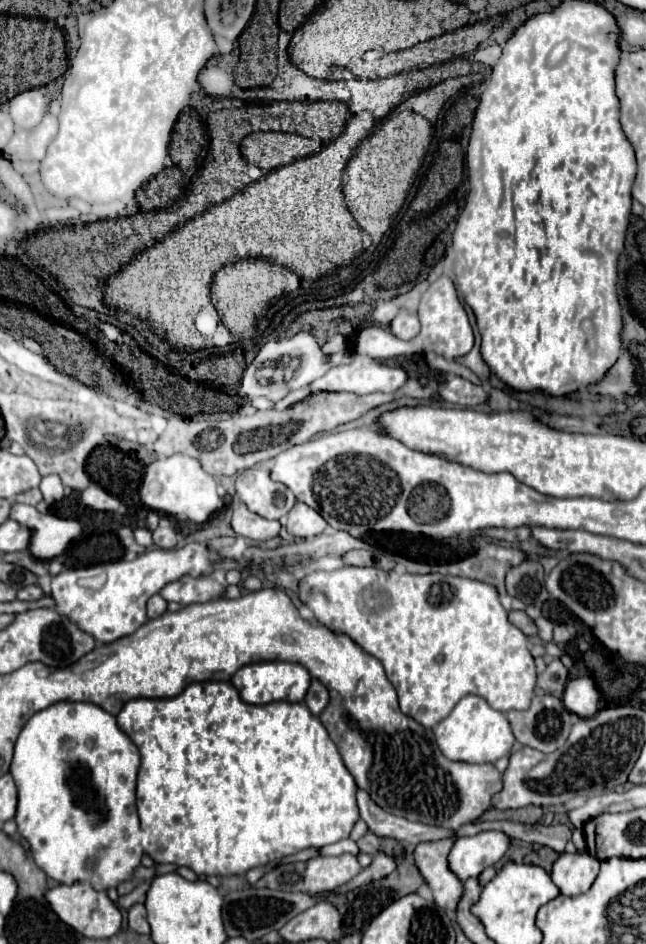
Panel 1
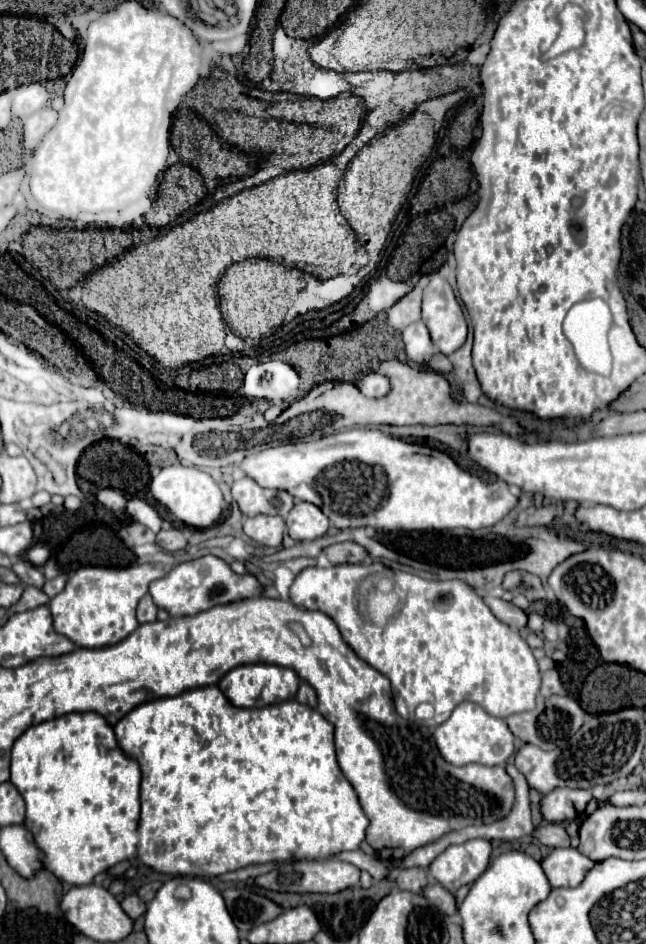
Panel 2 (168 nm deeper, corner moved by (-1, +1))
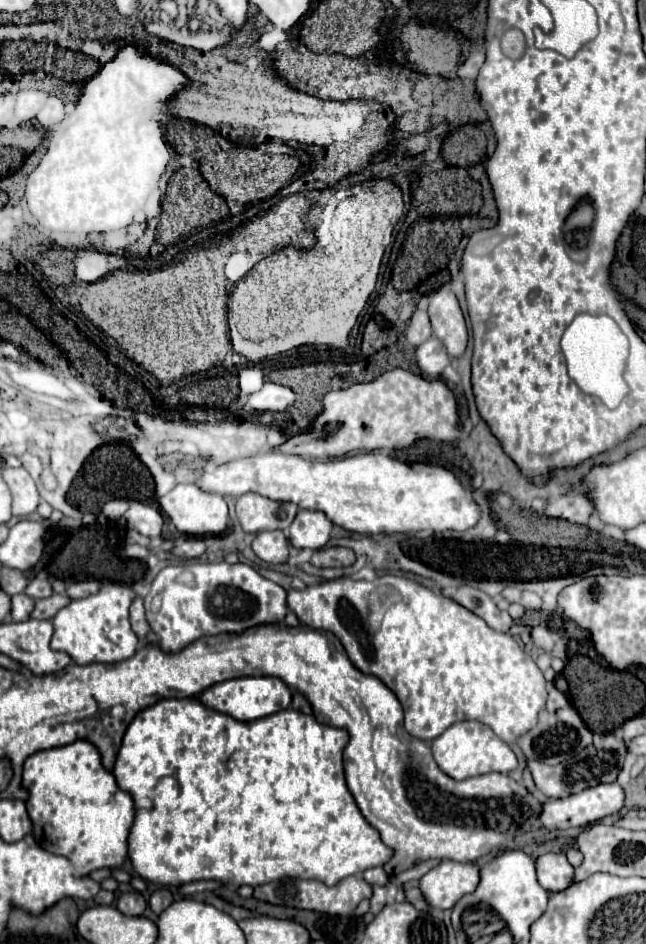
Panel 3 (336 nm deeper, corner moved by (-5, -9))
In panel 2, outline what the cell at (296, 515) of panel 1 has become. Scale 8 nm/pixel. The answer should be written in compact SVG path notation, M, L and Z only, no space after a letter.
M296 502L290 514L286 516L288 534L294 540L314 540L328 532L330 520L318 506L310 502Z

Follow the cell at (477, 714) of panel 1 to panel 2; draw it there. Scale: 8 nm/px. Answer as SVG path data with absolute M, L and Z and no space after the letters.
M462 702L454 708L452 716L434 730L436 746L442 758L454 766L466 766L472 762L486 766L502 766L514 754L514 736L502 718L490 716L482 706L474 702Z

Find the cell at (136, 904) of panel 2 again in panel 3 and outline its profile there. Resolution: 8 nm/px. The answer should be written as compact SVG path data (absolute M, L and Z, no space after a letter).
M128 892L118 898L116 908L126 916L142 916L142 912L146 908L146 900L142 898L140 892Z

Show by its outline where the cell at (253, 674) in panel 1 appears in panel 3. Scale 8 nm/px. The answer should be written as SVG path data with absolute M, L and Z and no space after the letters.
M272 676L234 678L234 680L226 680L210 686L198 696L198 700L208 708L216 708L218 712L232 716L234 720L250 722L250 720L258 720L262 716L270 716L280 710L286 710L292 702L292 690L280 678L272 678Z

